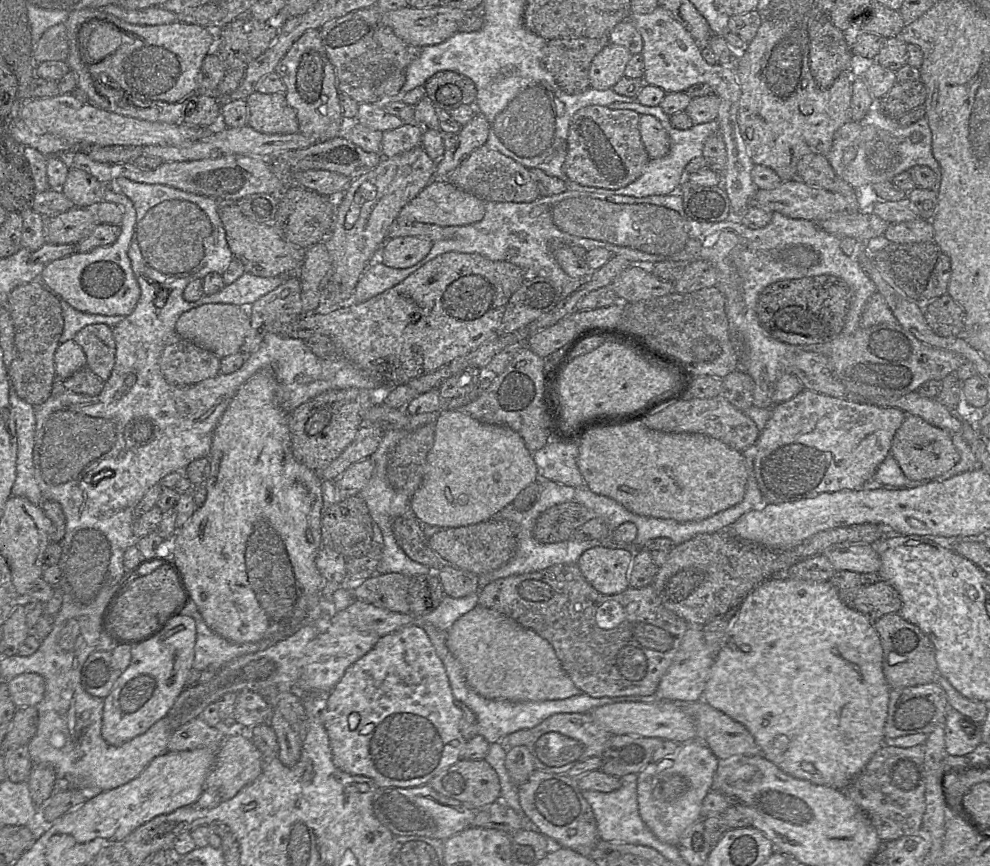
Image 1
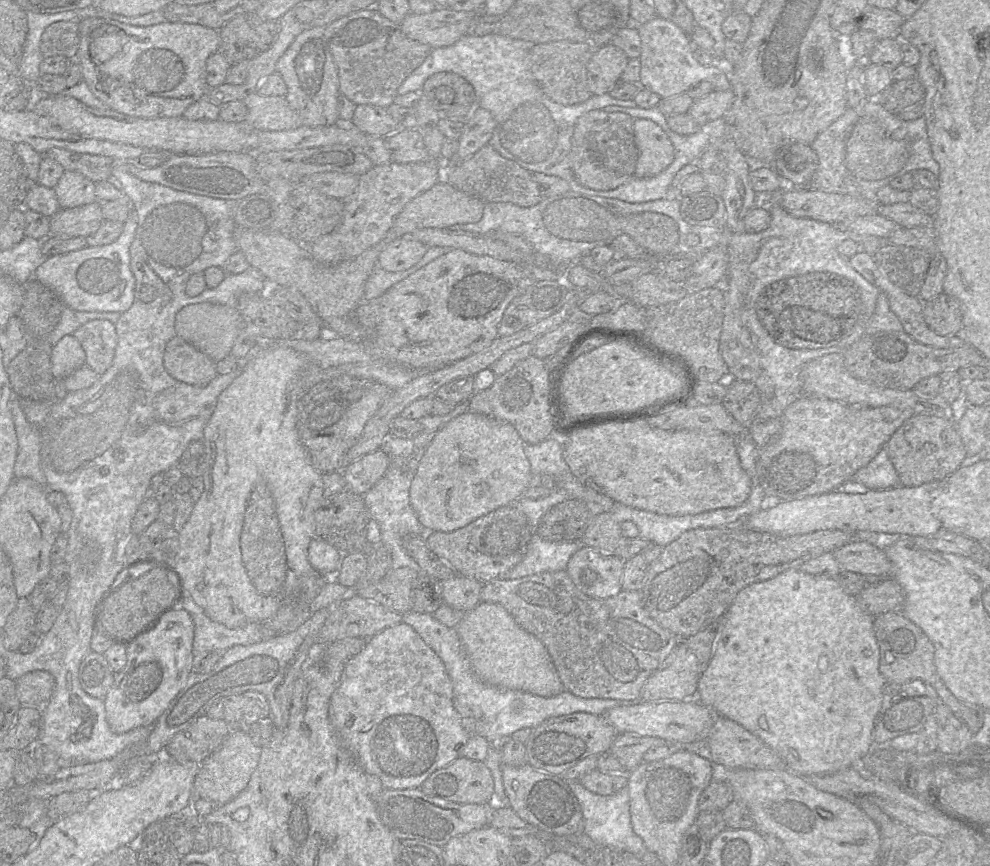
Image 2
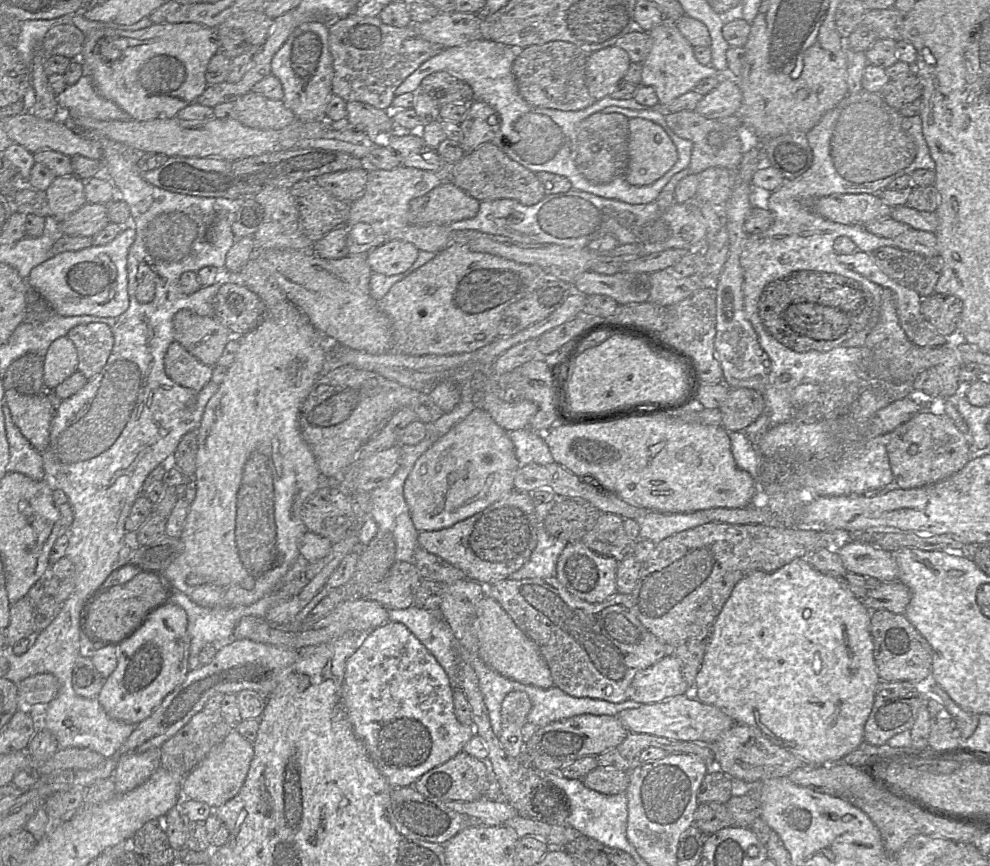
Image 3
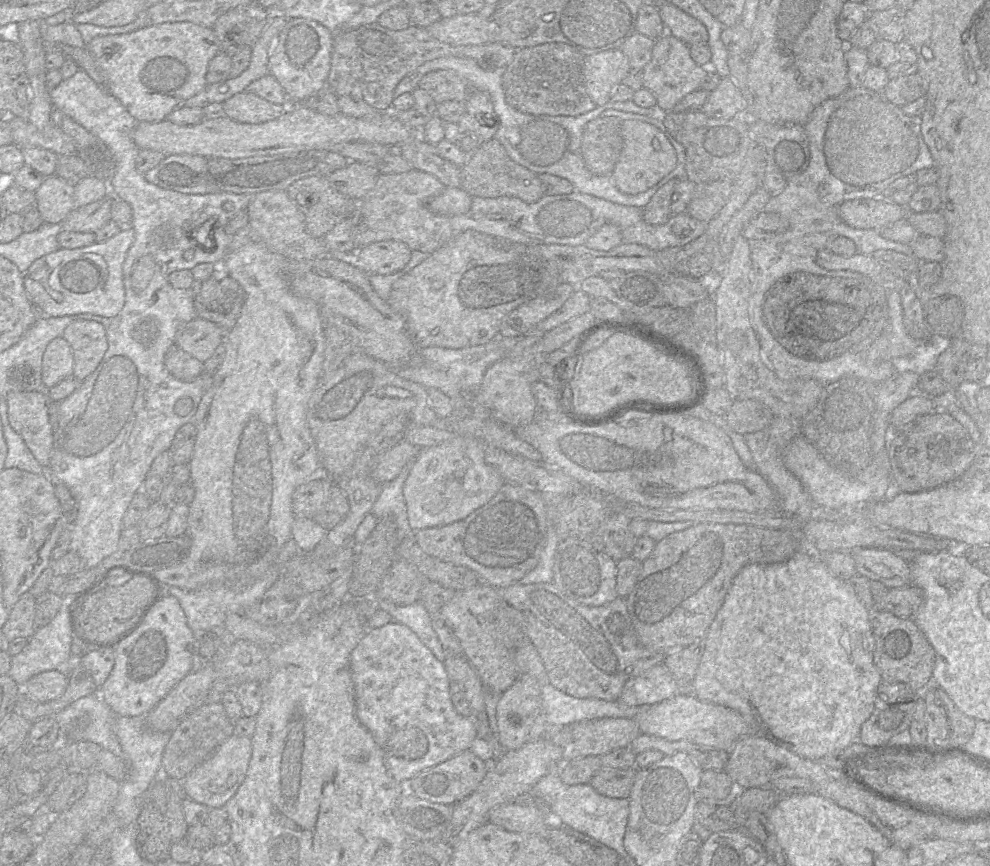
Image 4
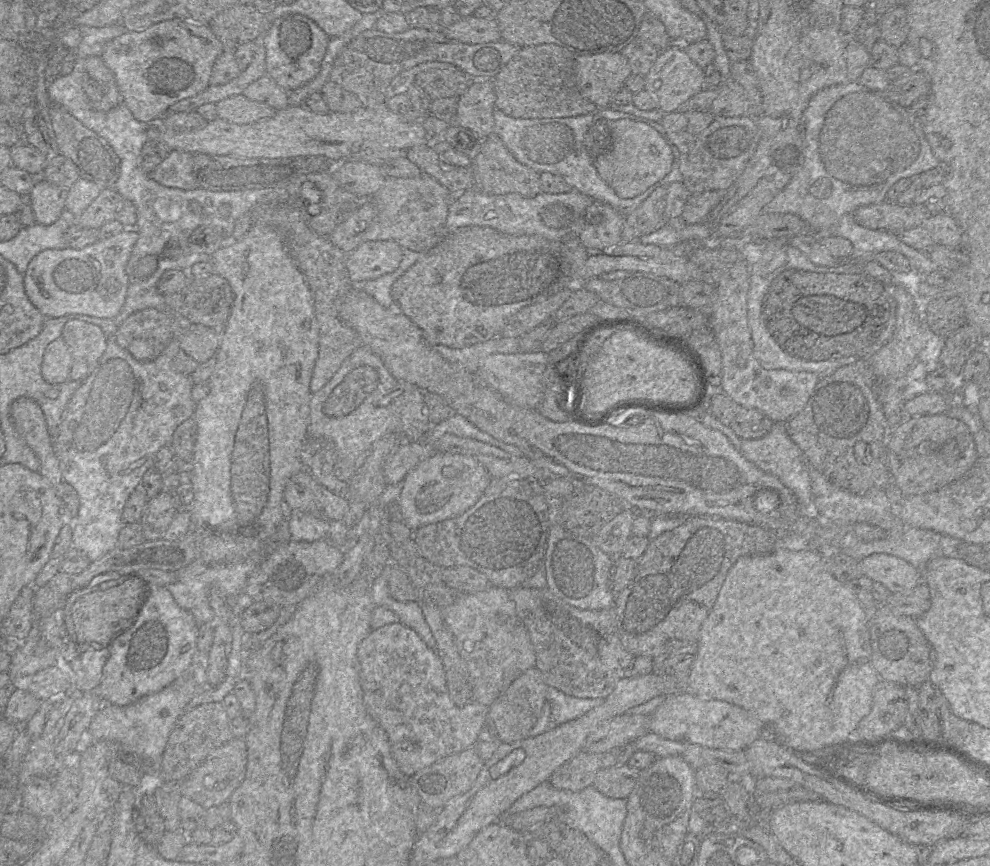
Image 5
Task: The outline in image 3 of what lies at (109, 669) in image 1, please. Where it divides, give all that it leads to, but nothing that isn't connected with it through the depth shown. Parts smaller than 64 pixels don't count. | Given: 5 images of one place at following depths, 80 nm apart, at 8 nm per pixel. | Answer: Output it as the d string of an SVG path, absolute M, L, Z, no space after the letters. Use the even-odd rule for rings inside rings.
M79 656L72 672L72 687L78 696L97 698L105 679L97 671L91 658Z

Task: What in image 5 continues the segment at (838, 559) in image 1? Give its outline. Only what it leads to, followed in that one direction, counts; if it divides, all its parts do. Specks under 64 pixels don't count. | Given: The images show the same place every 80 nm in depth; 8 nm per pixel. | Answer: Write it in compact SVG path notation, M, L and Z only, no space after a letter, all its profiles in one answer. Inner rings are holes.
M874 553L860 560L863 575L883 584L891 593L904 593L923 581L922 573L906 560L886 553Z

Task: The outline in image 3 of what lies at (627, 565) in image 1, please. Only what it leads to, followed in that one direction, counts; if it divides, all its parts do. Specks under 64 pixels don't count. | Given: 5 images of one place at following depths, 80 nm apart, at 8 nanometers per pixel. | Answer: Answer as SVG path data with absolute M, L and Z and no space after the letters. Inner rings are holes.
M582 541L567 544L556 564L556 578L573 596L589 603L601 603L617 593L618 562L609 556L596 553Z

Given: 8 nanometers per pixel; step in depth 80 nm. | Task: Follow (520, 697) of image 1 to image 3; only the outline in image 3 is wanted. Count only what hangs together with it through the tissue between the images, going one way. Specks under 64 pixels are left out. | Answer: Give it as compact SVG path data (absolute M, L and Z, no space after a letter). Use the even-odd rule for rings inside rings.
M484 596L477 605L474 630L477 633L478 657L501 676L521 684L543 689L554 686L549 667L535 642L528 638L513 622L500 604Z

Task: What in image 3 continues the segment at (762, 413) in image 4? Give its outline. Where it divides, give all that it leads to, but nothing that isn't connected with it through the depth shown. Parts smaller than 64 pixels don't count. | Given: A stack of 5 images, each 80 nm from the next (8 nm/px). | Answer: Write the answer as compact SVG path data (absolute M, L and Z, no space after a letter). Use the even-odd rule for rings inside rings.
M748 388L729 389L720 407L722 426L728 432L744 431L764 409L762 393Z

